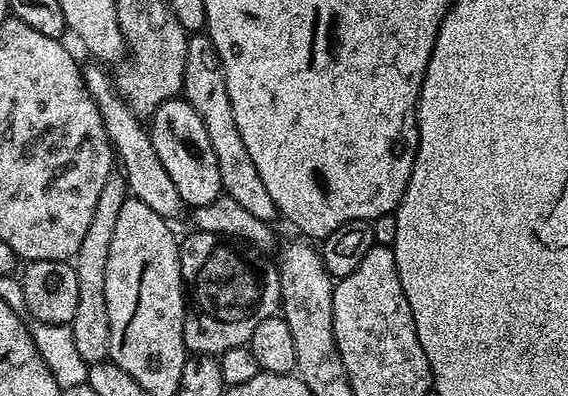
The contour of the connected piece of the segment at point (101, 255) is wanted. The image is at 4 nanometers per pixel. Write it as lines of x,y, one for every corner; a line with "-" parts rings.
113,172
106,180
106,188
102,188
98,196
98,208
94,208
94,216
86,228
86,236
82,236
76,257
71,259
78,276
78,308
70,325
78,356
82,356
82,360
89,364
109,361
110,314
106,312
106,260
110,260
110,240
114,240
118,211
129,196
123,173

